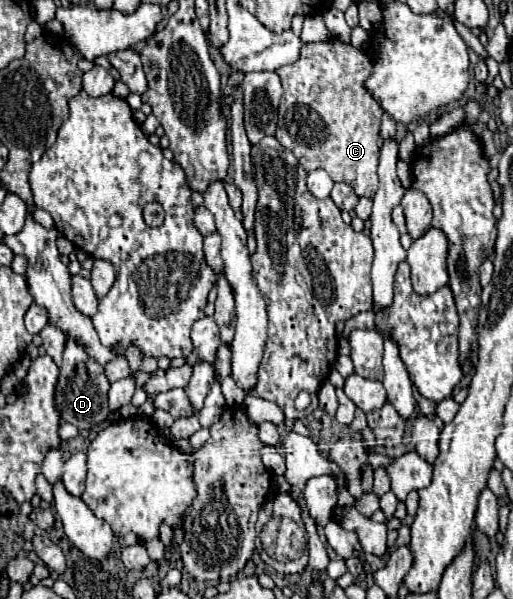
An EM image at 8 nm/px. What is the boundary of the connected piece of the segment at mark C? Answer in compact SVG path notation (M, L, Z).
M343 41L305 43L295 63L283 65L275 71L283 83L283 97L279 103L277 141L293 151L299 163L307 169L325 169L333 181L349 183L359 197L373 197L377 191L377 161L379 161L379 125L383 109L367 93L363 81L371 75L371 57L365 49L355 49Z

